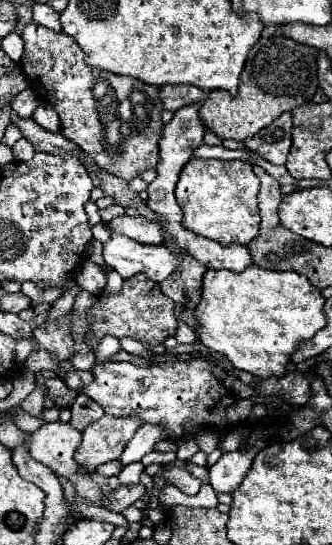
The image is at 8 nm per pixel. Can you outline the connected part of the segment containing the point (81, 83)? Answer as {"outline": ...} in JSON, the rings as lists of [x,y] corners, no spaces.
{"outline":[[[29,24],[21,36],[25,40],[25,52],[19,64],[21,72],[25,74],[27,82],[31,82],[31,90],[37,94],[37,98],[49,102],[55,108],[61,120],[61,134],[67,140],[79,144],[79,148],[91,154],[99,168],[125,182],[137,178],[143,170],[153,168],[159,162],[159,138],[163,136],[163,102],[159,98],[159,88],[139,84],[139,80],[131,80],[129,76],[111,76],[111,72],[87,68],[83,50],[79,44],[75,44],[75,40],[71,40],[71,36],[63,32]]]}

